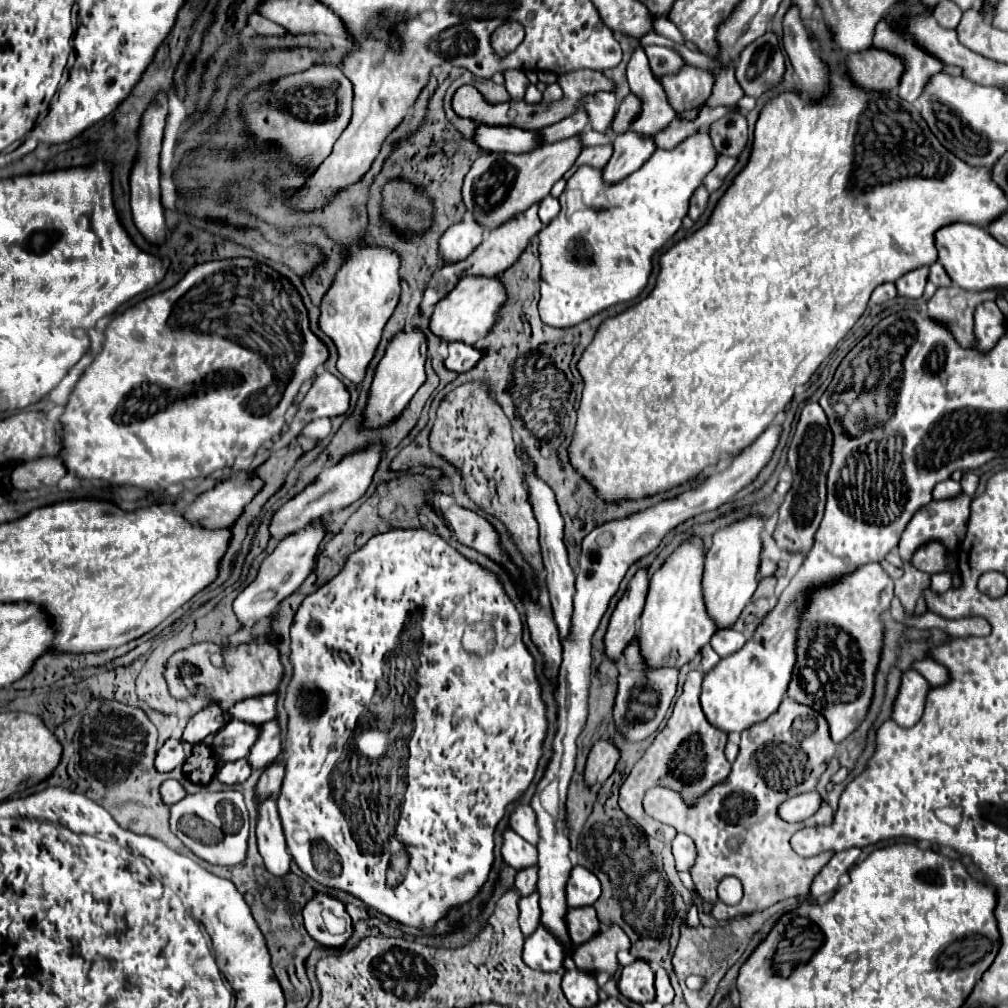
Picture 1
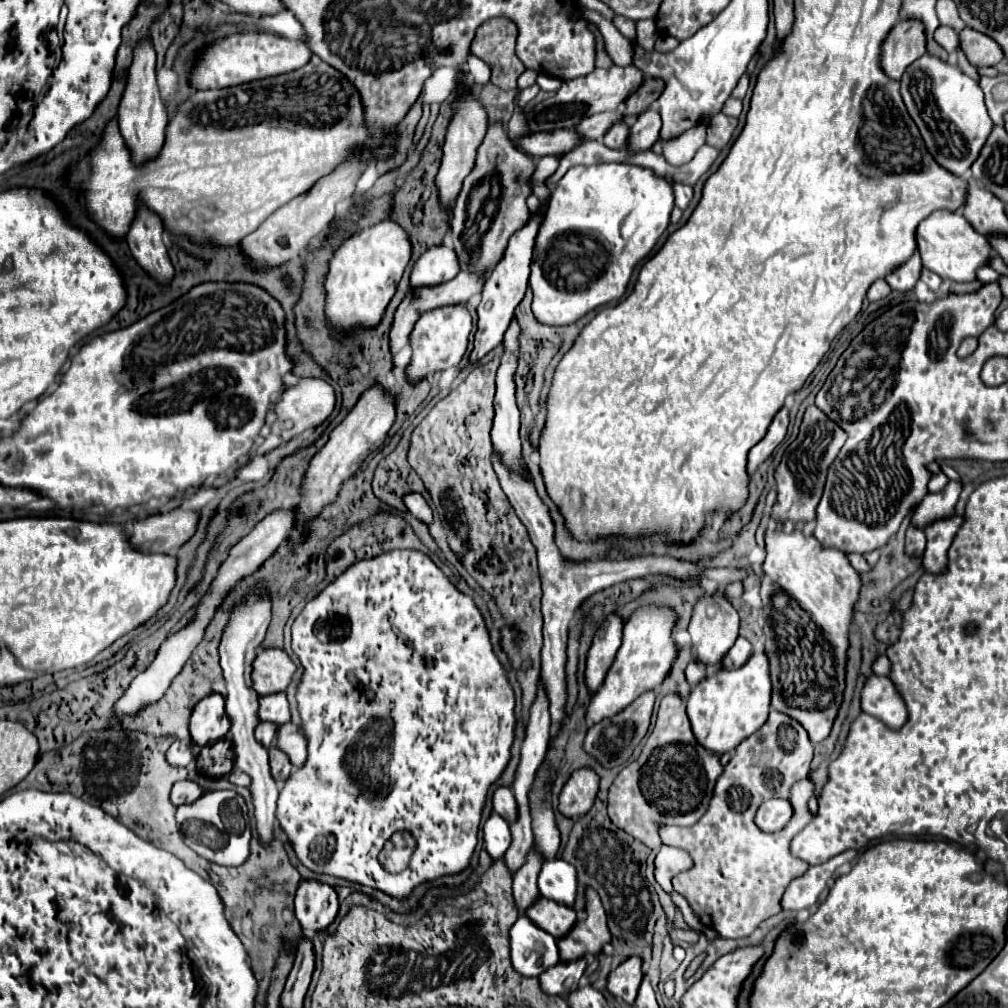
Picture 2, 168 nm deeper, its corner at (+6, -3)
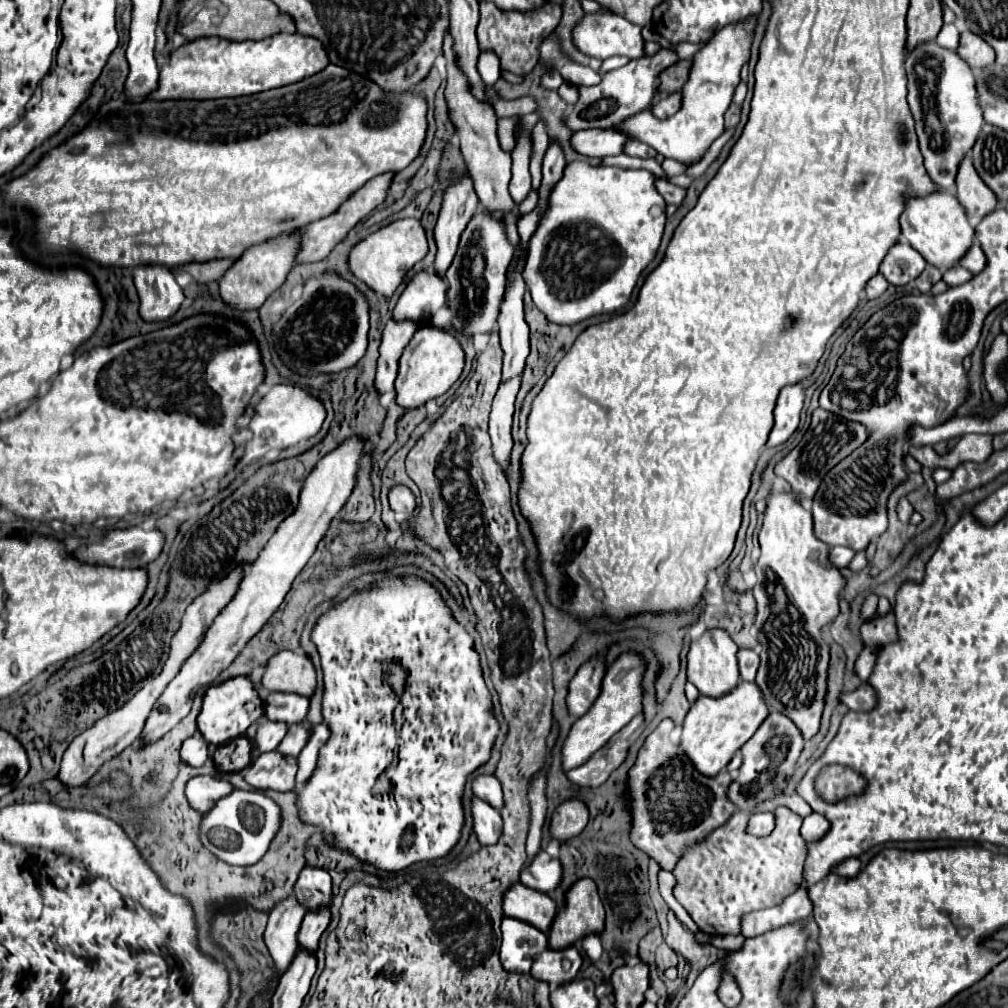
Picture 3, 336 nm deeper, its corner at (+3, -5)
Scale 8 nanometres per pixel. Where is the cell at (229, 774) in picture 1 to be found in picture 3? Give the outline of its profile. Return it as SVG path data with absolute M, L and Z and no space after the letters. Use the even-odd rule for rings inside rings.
M266 752L260 754L248 768L248 774L244 776L246 782L258 790L278 790L288 792L294 788L294 776L296 776L298 762L296 758L282 756L280 752Z

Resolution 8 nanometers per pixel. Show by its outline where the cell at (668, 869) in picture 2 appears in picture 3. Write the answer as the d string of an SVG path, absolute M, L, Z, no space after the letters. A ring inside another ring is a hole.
M662 870L662 872L658 874L658 882L660 882L660 894L662 894L662 898L666 900L666 904L670 906L670 910L674 910L674 914L678 916L678 920L680 920L686 928L690 928L692 932L698 932L698 928L696 928L694 920L690 918L690 914L682 908L682 904L680 904L680 902L674 898L674 894L672 894L672 890L674 890L674 886L676 886L674 874Z

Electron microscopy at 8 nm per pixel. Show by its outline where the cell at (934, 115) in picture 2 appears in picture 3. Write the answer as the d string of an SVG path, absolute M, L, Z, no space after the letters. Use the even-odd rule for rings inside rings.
M936 40L922 42L914 50L908 52L906 74L908 74L908 104L910 104L914 120L916 120L916 134L918 134L920 150L924 156L926 172L940 190L952 190L956 172L958 172L958 164L960 164L962 156L974 146L978 132L984 124L982 110L980 110L978 98L976 98L974 74L972 74L970 66L954 50L938 46Z

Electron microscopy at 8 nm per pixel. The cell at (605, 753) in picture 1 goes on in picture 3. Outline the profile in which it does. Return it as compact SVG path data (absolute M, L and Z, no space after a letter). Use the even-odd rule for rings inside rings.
M566 800L554 810L550 820L550 836L558 842L566 842L578 836L588 822L588 808L580 800Z

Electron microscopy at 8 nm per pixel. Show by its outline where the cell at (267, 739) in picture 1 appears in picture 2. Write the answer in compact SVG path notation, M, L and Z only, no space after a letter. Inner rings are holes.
M287 722L283 726L279 726L277 730L277 738L275 738L275 746L279 746L279 750L283 750L293 766L301 766L307 758L307 742L305 736L301 734L299 726Z

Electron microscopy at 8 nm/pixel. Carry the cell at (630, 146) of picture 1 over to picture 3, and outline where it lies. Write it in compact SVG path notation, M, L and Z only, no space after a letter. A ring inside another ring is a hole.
M674 92L674 94L662 96L662 98L652 106L652 114L654 114L656 118L668 118L668 116L674 116L680 106L682 106L682 94L680 94L680 92Z

